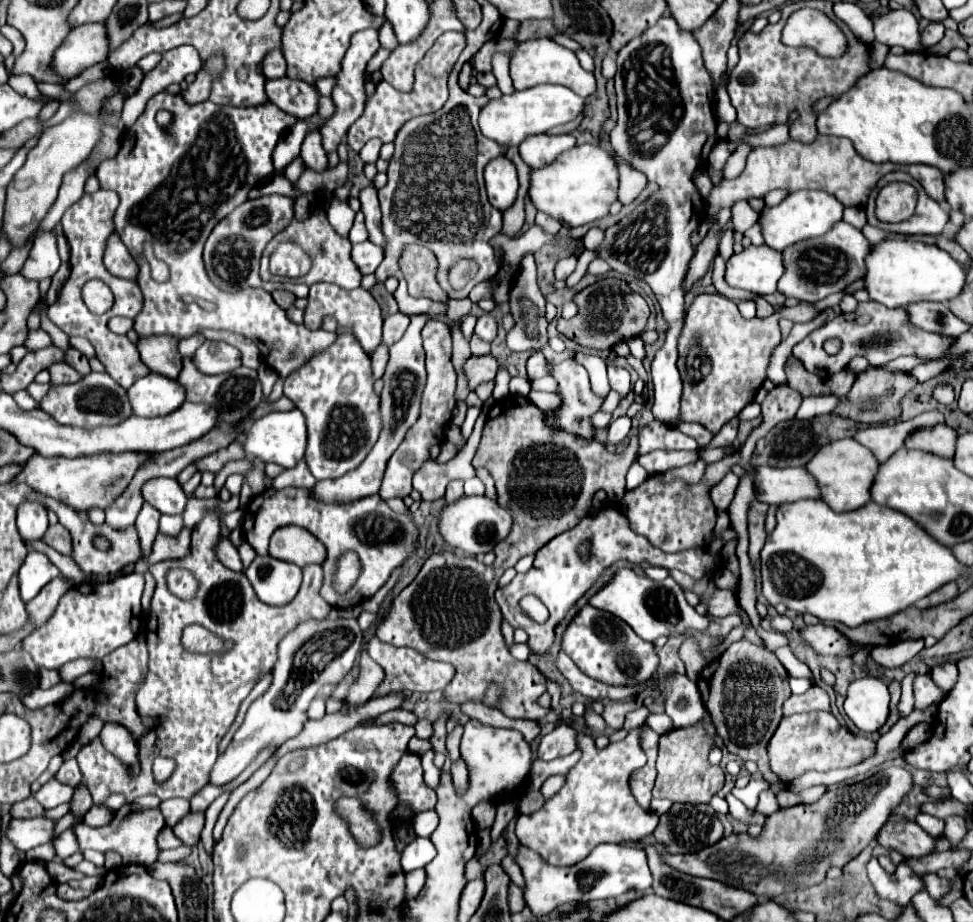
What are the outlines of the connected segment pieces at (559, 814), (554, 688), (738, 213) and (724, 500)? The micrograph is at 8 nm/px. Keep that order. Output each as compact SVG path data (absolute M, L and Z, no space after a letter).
M634 728L622 742L610 742L598 750L594 740L586 734L578 736L578 748L582 750L580 762L566 774L562 790L546 800L546 804L530 814L518 816L516 836L528 848L534 848L544 860L554 866L570 866L584 860L594 846L602 842L638 842L650 836L658 826L658 816L644 810L634 800L628 778L630 774L646 764L646 756L640 746L642 728Z
M546 680L546 692L552 696L552 708L558 710L558 700L560 700L560 694L562 694L562 686L556 682L556 680Z
M746 200L734 202L734 226L736 232L746 232L758 218L758 212L754 212Z
M728 472L726 478L718 486L712 488L712 502L716 504L716 508L720 512L728 512L728 506L734 498L736 486L738 486L738 476L734 476L734 472Z

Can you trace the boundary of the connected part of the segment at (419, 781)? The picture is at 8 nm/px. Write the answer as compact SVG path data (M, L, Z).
M406 752L394 766L390 782L396 790L398 806L408 806L412 810L412 816L424 810L432 810L436 806L434 790L428 788L422 776L420 756Z

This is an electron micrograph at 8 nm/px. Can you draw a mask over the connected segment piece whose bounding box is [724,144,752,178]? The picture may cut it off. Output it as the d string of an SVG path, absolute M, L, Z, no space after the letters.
M748 144L738 146L738 150L728 158L728 162L724 166L724 178L734 178L734 176L738 176L744 170L746 156L750 154L750 150L752 150L752 146L748 146Z

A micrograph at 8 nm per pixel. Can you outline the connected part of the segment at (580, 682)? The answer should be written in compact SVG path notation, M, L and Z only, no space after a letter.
M560 652L558 656L558 668L560 672L566 676L566 680L570 682L570 686L592 698L592 700L602 700L602 698L610 698L610 700L628 700L632 696L636 696L636 692L640 692L642 688L648 688L648 684L640 684L638 688L614 688L614 686L606 686L594 678L588 678L586 674L582 674L576 664L572 664L572 660Z

